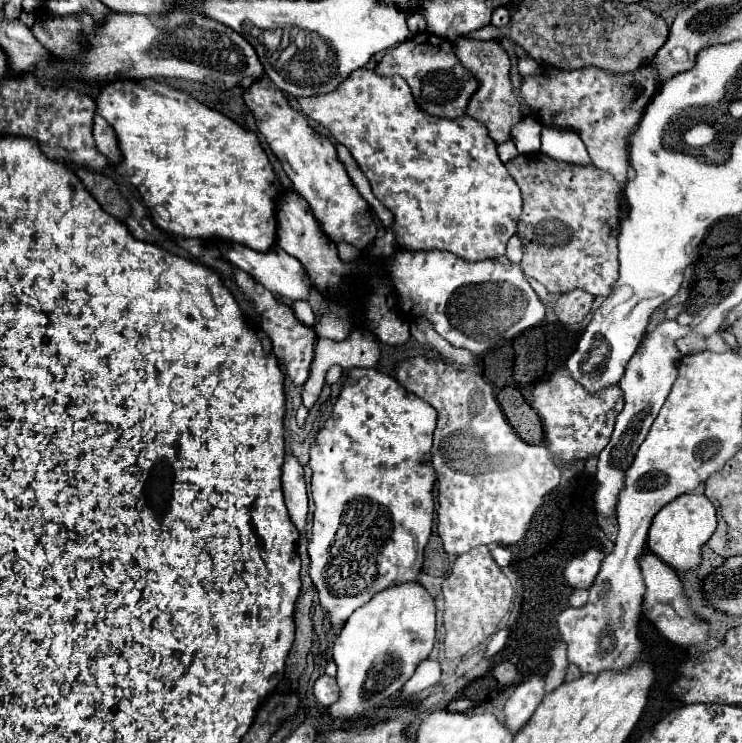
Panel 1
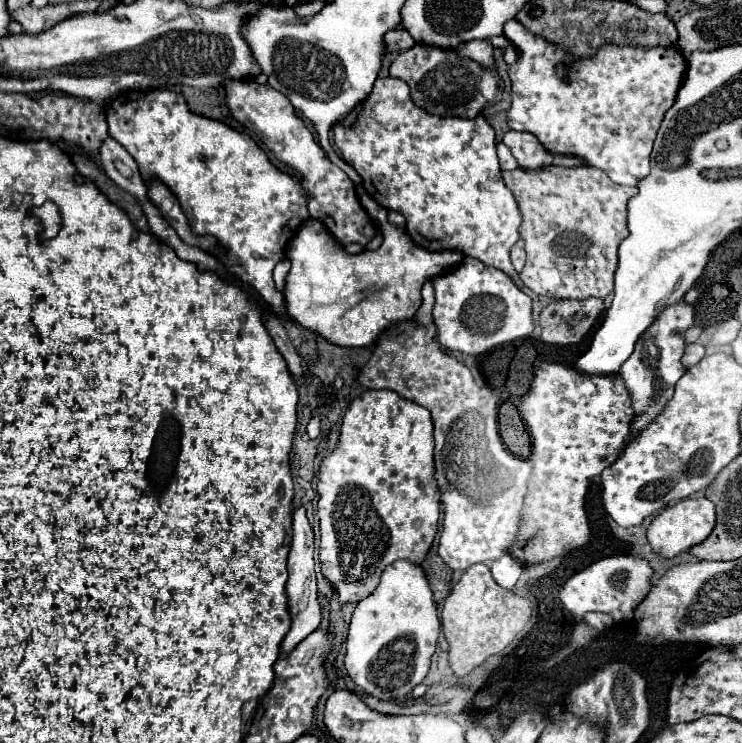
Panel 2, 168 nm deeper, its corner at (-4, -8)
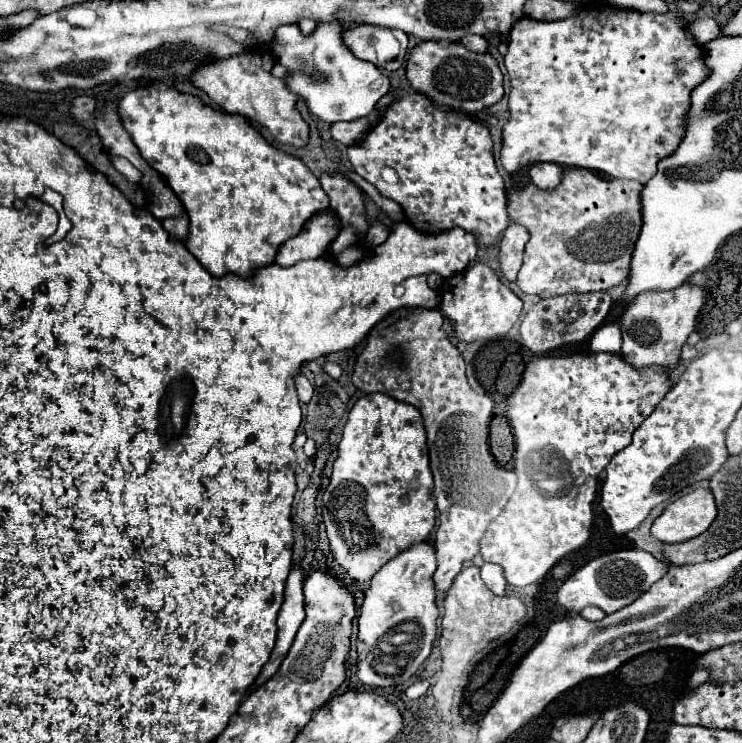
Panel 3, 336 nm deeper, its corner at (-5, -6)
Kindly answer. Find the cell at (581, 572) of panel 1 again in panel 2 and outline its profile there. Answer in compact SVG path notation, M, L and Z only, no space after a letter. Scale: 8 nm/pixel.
M612 555L588 565L584 571L572 575L564 587L560 589L560 601L564 609L576 619L582 621L582 615L588 611L608 613L616 623L630 621L634 615L636 605L646 597L650 591L652 567L646 559L634 555Z

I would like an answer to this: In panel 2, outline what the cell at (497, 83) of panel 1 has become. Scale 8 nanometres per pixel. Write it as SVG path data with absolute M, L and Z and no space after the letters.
M468 41L468 43L460 45L460 49L456 49L456 51L460 53L460 57L474 59L482 67L494 67L494 57L492 57L490 41Z

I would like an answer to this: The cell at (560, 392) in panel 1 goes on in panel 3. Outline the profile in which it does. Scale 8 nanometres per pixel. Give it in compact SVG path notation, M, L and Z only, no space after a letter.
M575 353L575 355L567 355L567 357L537 357L533 361L527 363L523 379L519 383L519 387L515 389L515 393L507 399L507 413L505 417L509 419L509 425L513 429L515 435L515 455L513 455L513 469L517 473L517 489L511 495L511 499L507 501L507 505L503 507L501 515L497 519L491 521L485 537L481 539L481 557L489 563L497 563L505 569L505 577L509 585L515 587L525 587L529 583L535 583L539 579L543 579L563 557L567 557L569 553L579 551L581 547L585 547L591 539L591 527L593 527L593 501L597 495L597 477L599 473L607 467L607 463L613 459L615 453L619 453L621 449L625 449L631 439L635 429L655 411L655 407L661 403L661 399L667 395L667 391L671 389L671 381L669 377L663 375L663 371L659 367L649 367L649 369L633 369L629 363L625 363L623 357L619 355L609 355L609 353Z

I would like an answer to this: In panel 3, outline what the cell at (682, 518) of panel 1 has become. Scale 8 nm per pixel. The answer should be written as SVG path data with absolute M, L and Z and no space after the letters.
M709 489L691 491L673 501L651 525L651 537L661 543L681 543L701 535L715 519L717 507Z

